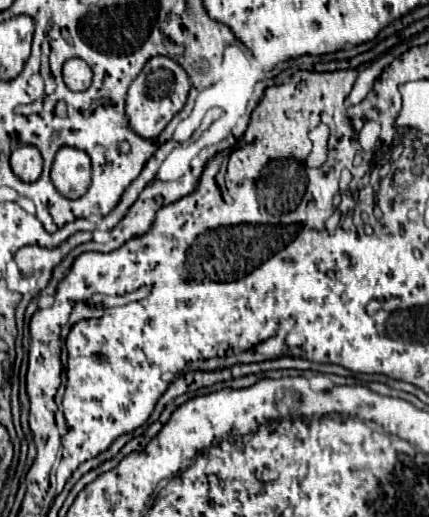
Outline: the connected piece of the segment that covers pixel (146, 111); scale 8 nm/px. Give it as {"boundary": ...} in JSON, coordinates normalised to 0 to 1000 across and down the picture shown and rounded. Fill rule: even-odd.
{"boundary":[[[387,108],[350,112],[331,132],[331,139],[322,143],[322,151],[298,170],[294,228],[303,248],[331,267],[364,271],[373,255],[387,248],[387,240],[429,209],[438,178],[443,178],[443,151],[415,120]]]}

